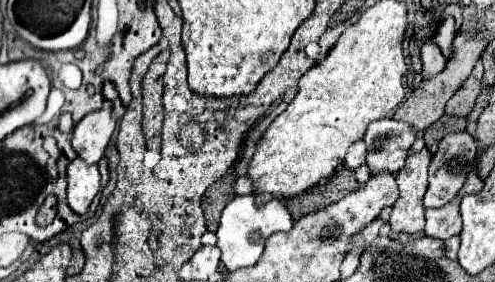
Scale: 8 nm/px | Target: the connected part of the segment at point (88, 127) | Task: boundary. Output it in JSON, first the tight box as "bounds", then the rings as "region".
{"bounds":[73,108,117,164],"region":[[[109,108],[89,112],[73,128],[73,148],[77,156],[81,156],[87,164],[97,164],[105,154],[115,126],[117,122]]]}

